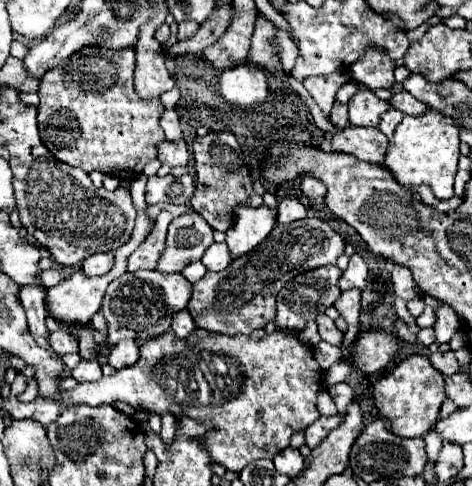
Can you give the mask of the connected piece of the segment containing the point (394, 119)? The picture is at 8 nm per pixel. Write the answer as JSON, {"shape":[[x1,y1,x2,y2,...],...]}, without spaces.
{"shape":[[390,108,386,114,384,114,384,118,382,118,382,122,380,122,380,130,384,132,384,136,386,138,392,138,392,134,394,134,394,128,400,124,400,120,404,118,404,114,400,112,400,110,396,110,396,108]]}

